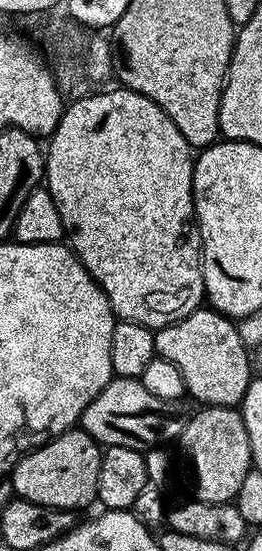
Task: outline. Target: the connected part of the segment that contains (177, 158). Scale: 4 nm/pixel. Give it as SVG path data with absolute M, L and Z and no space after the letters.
M124 87L116 88L109 89L106 93L94 91L87 97L70 100L64 106L59 123L53 134L48 138L49 149L47 145L47 152L44 154L45 175L43 181L49 190L49 194L55 199L55 207L59 207L59 215L63 219L68 244L77 254L81 264L85 266L85 270L89 272L89 276L97 282L99 288L107 295L109 306L112 307L114 314L122 322L143 325L146 329L156 331L162 329L164 325L170 325L187 315L191 315L191 311L202 308L203 302L206 300L205 284L201 274L202 240L193 211L195 153L187 143L187 139L183 139L179 127L175 127L175 123L171 123L169 116L155 103L151 103L151 99Z

